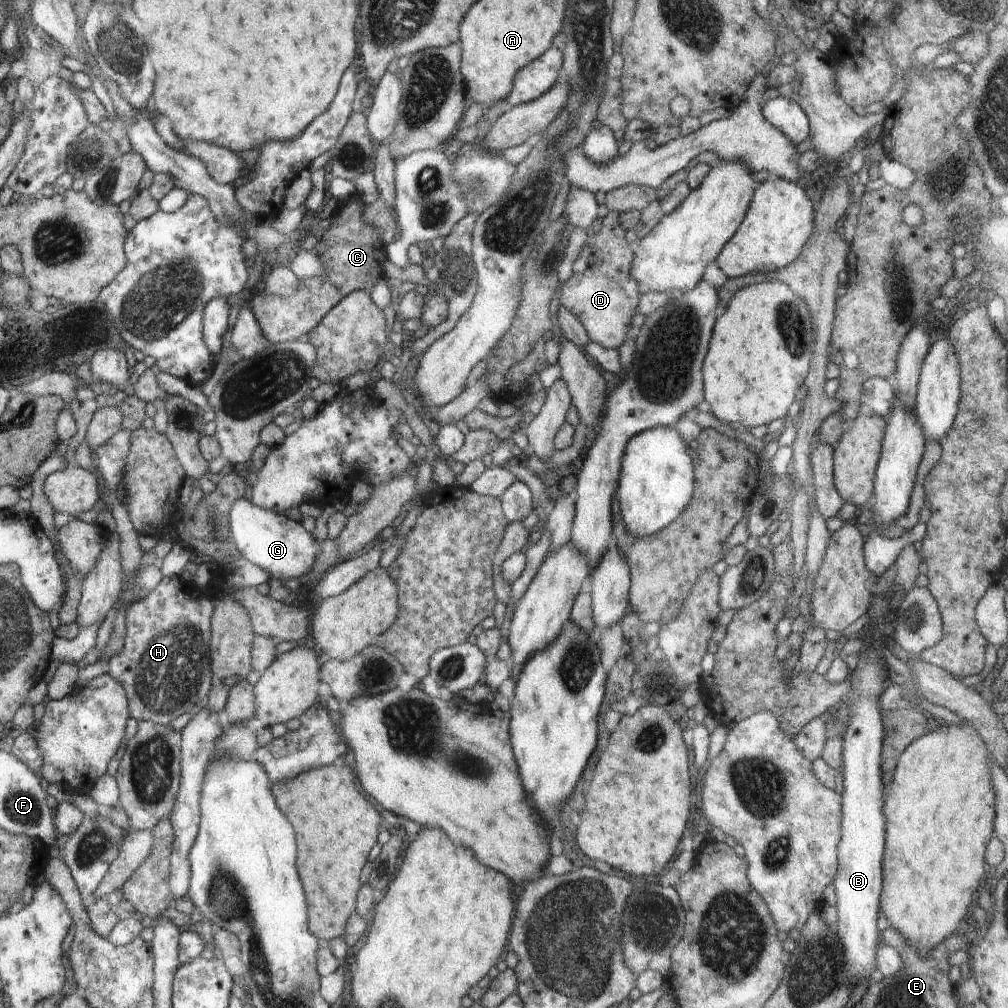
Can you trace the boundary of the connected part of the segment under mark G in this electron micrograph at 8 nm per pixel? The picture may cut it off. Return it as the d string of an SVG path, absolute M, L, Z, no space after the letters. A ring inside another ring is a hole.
M238 499L229 512L230 545L238 549L242 558L263 568L270 578L282 582L308 574L314 566L318 546L302 524L286 515L257 507L246 499Z

